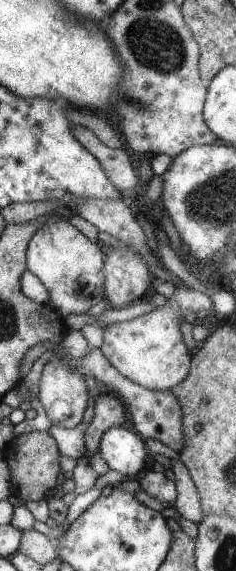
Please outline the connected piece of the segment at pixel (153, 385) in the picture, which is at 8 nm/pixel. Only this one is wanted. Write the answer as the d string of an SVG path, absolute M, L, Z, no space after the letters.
M174 289L174 295L168 299L165 306L161 306L149 313L140 315L135 319L124 322L113 322L103 329L101 353L115 366L121 375L137 385L143 386L148 390L169 390L175 384L181 383L187 376L187 363L189 363L189 351L181 341L179 333L179 321L181 321L181 311L185 309L206 309L212 311L212 297L209 293L193 291L183 291L183 289Z

